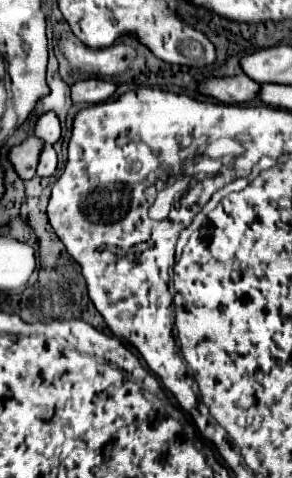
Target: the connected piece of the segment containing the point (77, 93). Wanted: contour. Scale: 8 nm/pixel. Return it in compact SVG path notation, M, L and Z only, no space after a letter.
M99 78L81 80L71 86L71 100L81 104L99 104L115 92L115 84Z

